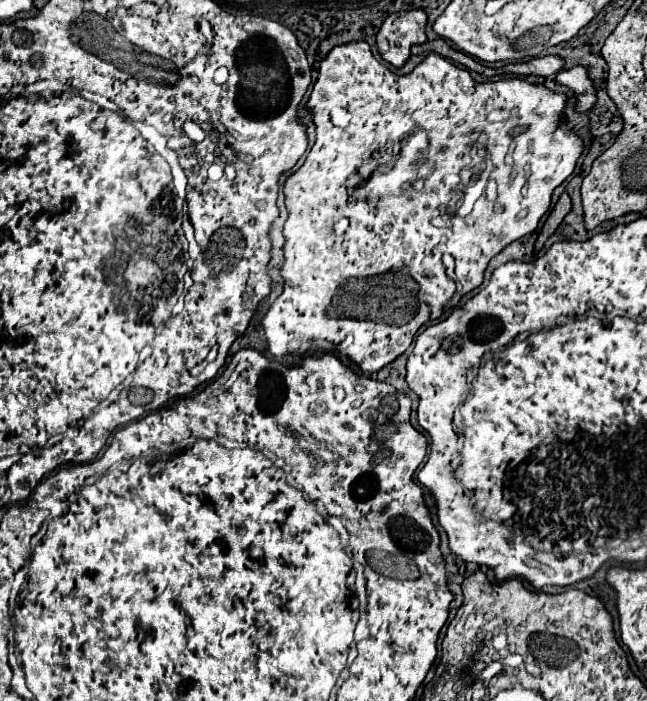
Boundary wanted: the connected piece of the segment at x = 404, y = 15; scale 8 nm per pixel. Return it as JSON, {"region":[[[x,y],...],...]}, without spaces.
{"region":[[[423,8],[391,14],[377,34],[377,48],[383,60],[387,60],[395,68],[403,66],[407,62],[411,46],[427,42],[425,26],[427,12]]]}

